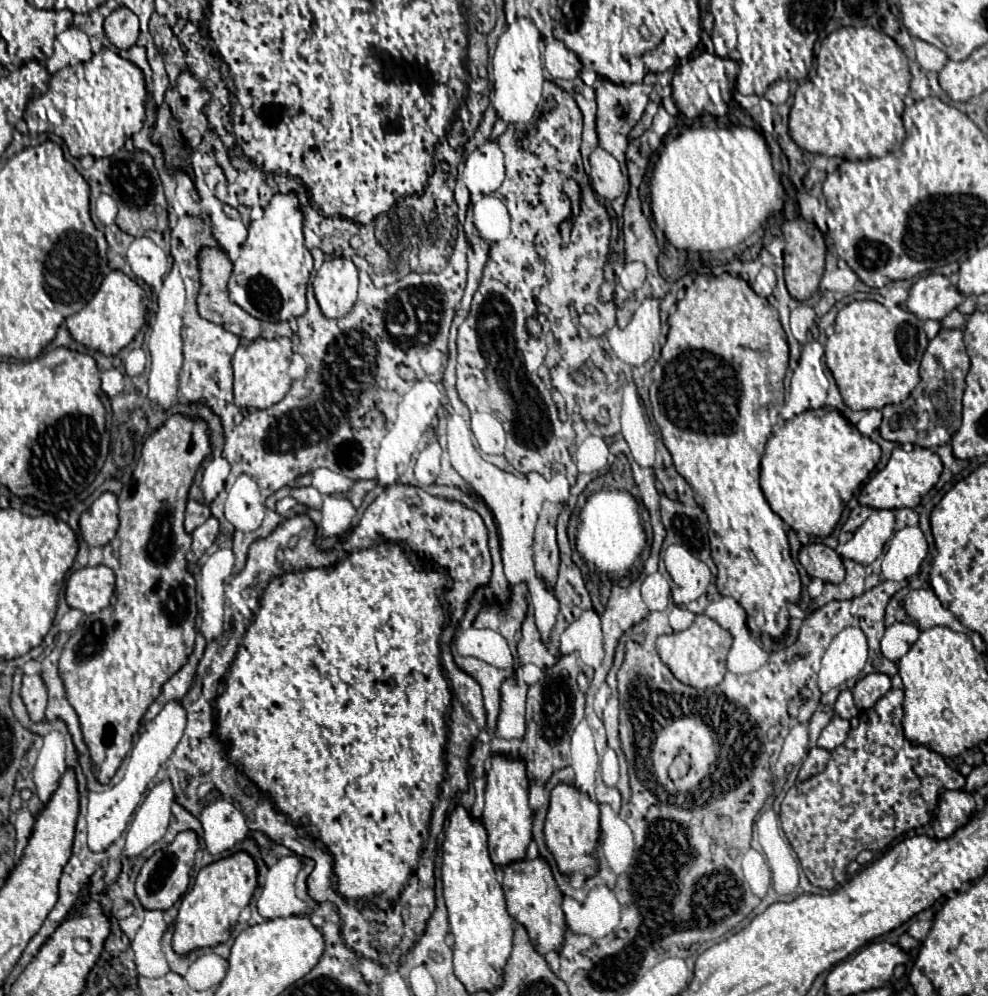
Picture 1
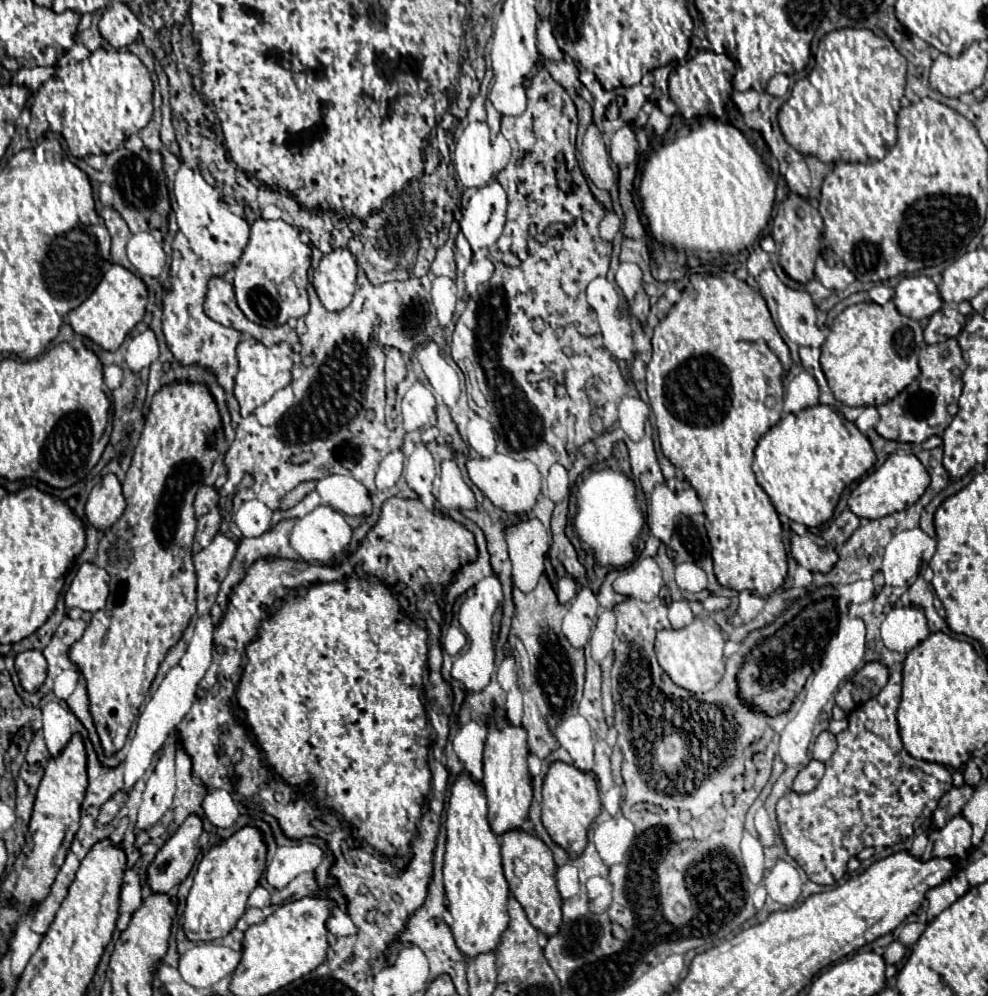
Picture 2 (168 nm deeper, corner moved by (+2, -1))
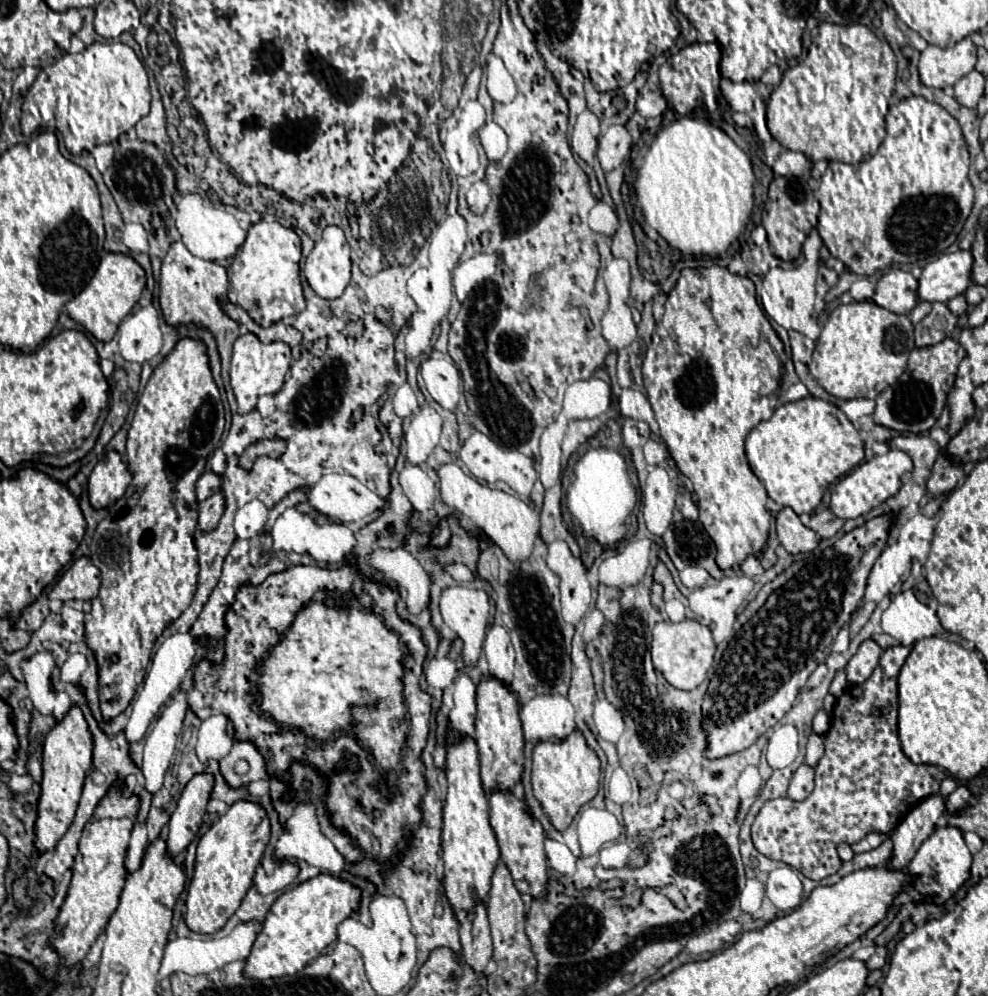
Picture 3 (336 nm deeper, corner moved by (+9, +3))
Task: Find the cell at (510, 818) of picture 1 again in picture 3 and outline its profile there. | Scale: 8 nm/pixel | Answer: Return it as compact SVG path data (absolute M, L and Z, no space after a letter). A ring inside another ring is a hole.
M483 679L477 687L477 721L475 721L475 743L479 747L481 761L481 783L485 793L493 789L513 789L521 781L523 773L523 731L519 719L517 695L501 685L497 679Z

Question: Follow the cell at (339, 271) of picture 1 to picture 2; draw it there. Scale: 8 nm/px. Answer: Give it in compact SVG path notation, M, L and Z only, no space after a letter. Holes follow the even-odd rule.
M332 249L314 269L312 285L328 311L340 311L352 301L356 287L356 261L348 249Z

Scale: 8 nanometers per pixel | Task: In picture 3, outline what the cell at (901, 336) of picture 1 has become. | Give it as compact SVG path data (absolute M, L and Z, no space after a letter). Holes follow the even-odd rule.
M873 301L839 305L831 311L815 341L813 359L817 363L817 381L837 399L875 399L901 377L913 347L913 323L907 315L895 315Z

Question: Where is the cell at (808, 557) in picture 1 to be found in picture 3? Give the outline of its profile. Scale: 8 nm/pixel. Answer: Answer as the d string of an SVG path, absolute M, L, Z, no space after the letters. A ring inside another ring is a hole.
M785 507L779 515L777 515L777 535L781 545L791 553L811 553L817 545L819 545L819 537L815 535L815 531L811 531L809 527L805 527L799 517L795 515L793 509Z

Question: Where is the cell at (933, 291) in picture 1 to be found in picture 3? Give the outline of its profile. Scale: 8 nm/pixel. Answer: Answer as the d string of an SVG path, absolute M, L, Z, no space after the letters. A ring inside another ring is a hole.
M891 269L877 281L873 301L897 315L907 315L919 303L917 279L909 271Z

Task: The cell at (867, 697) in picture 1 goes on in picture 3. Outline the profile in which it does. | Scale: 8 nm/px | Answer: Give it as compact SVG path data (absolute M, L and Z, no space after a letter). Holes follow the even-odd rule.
M863 641L861 647L857 649L857 653L851 657L851 661L845 667L847 681L851 685L865 683L871 677L873 669L879 665L881 653L883 653L883 649L875 641Z

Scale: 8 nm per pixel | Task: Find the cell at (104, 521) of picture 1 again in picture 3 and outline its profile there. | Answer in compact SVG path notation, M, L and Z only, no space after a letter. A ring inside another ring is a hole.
M109 451L89 475L89 503L93 509L109 509L117 499L123 497L127 485L131 483L131 473L123 463L121 455Z

